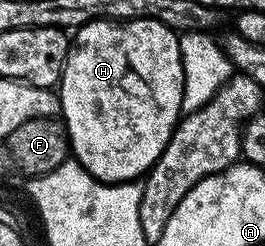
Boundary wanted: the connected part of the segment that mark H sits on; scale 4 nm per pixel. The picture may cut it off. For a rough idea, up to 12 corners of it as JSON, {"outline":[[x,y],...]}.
{"outline":[[80,26],[58,86],[71,156],[143,178],[180,124],[177,30]]}

